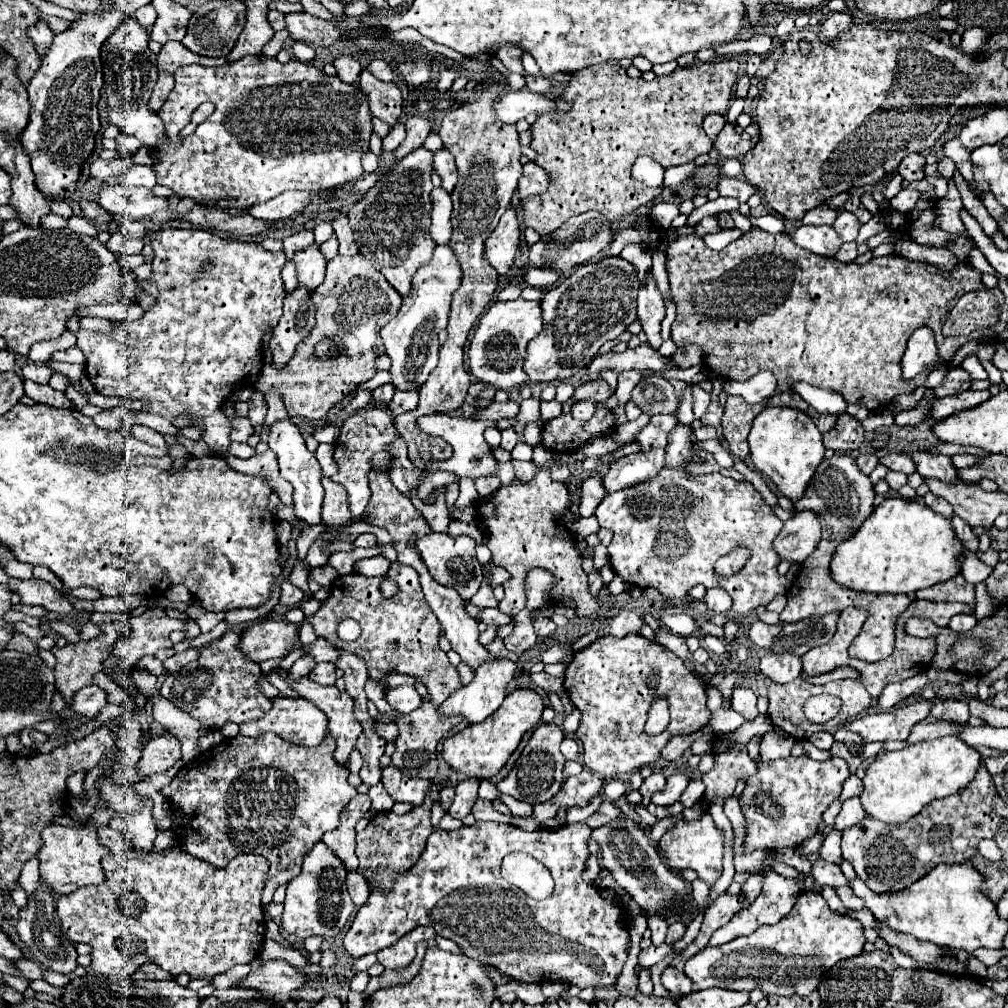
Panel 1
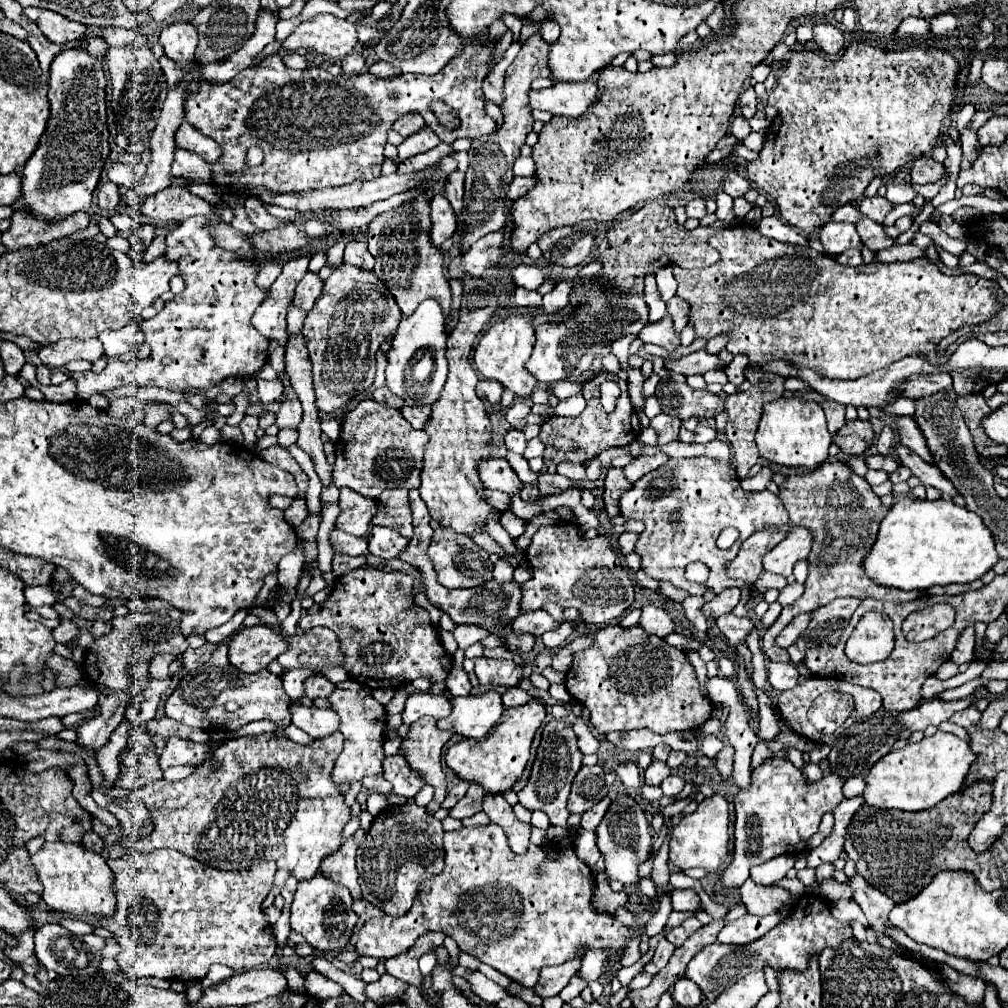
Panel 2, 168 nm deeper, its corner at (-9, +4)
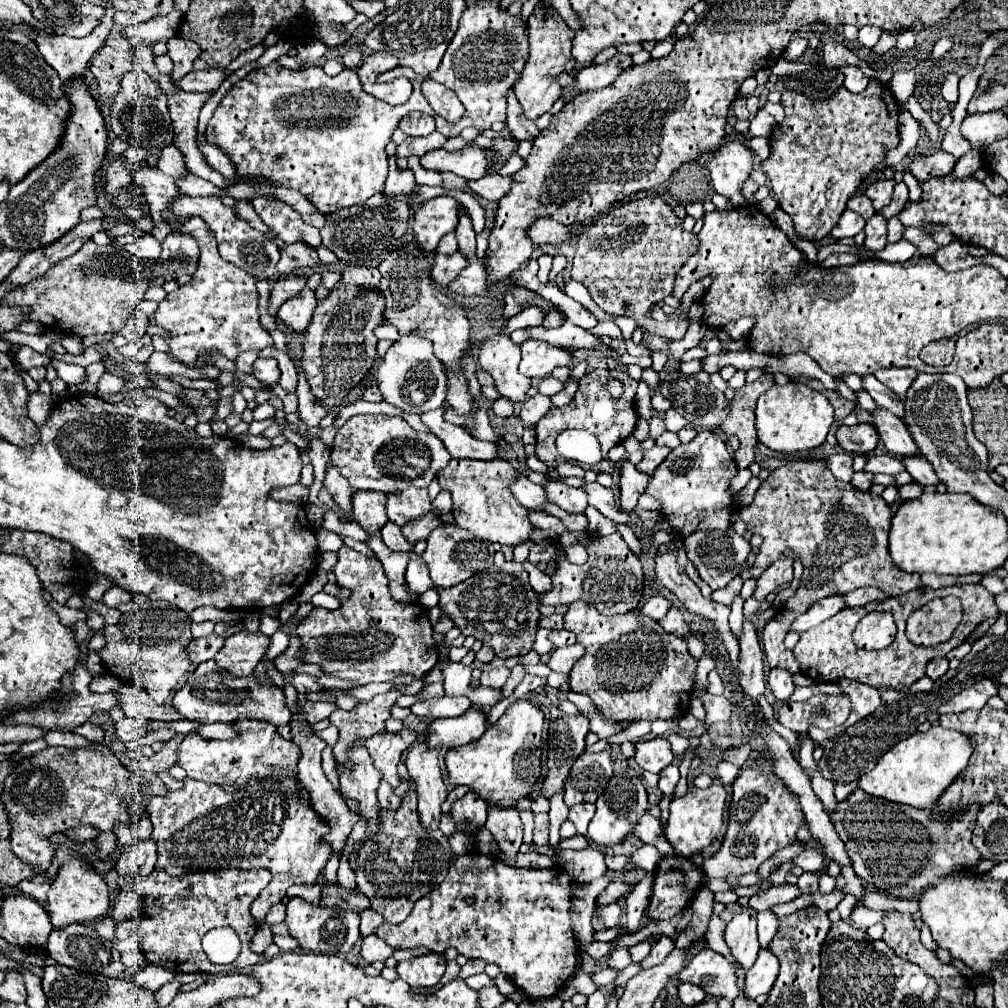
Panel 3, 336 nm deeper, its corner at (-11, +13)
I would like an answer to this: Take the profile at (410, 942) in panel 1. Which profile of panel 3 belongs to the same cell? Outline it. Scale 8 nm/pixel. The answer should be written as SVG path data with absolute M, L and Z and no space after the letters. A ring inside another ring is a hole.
M426 953L400 961L396 971L412 987L434 987L446 971L446 959L442 953Z

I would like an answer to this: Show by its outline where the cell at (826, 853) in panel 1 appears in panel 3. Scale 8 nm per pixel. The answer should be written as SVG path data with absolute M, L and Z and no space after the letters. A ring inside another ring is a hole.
M804 871L800 877L798 877L798 887L802 893L816 893L818 891L818 873L816 871Z

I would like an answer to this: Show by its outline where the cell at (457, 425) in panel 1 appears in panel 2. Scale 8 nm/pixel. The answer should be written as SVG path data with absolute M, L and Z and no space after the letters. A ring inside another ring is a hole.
M488 458L480 464L480 478L486 488L500 490L510 496L520 494L524 484L516 476L516 472L510 468L506 458Z

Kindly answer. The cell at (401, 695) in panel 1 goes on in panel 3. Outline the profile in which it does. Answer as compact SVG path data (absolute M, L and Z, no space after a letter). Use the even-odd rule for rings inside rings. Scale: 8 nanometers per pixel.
M460 695L460 697L438 697L438 699L428 699L428 701L418 701L410 709L418 717L458 717L470 707L470 699Z

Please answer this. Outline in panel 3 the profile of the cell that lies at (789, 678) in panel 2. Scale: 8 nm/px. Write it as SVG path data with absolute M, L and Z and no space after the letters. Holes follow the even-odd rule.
M772 669L768 675L768 685L774 691L776 699L786 701L792 691L794 691L794 681L792 681L792 673L788 673L786 669Z

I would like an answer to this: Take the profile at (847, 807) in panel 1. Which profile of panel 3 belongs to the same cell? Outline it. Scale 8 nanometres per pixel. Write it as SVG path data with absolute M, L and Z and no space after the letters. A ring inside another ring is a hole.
M818 847L812 849L804 849L796 859L794 865L802 867L804 871L820 871L824 869L824 853Z

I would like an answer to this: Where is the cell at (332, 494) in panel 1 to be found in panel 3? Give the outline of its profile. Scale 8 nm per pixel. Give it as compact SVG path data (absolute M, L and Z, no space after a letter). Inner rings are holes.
M356 491L352 495L352 517L368 535L374 535L380 531L380 525L388 521L384 505L386 493Z

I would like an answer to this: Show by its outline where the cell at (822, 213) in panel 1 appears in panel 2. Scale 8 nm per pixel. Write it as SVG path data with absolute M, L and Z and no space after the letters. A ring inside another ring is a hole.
M844 204L840 210L834 212L834 220L846 220L846 222L856 224L860 218L862 218L862 212L852 204Z

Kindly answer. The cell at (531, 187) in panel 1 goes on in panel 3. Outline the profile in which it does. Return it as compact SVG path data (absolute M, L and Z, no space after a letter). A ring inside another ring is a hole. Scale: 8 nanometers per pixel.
M490 173L490 175L484 175L478 181L468 181L468 185L482 199L486 199L486 201L500 201L510 191L512 177L510 175Z

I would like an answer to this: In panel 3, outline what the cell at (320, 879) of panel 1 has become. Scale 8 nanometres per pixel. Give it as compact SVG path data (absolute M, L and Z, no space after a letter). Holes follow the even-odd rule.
M292 897L288 901L288 915L286 915L286 925L292 937L300 941L300 947L306 951L316 951L316 953L348 953L358 937L360 937L360 915L352 913L350 909L342 909L338 905L334 907L324 907L324 905L314 905L308 901L302 901L300 897Z

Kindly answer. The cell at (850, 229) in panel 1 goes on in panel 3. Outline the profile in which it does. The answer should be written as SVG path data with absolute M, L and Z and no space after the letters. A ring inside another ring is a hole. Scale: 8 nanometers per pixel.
M874 213L870 219L866 219L864 233L866 233L864 245L870 251L882 251L886 247L888 243L886 241L886 219L880 213Z

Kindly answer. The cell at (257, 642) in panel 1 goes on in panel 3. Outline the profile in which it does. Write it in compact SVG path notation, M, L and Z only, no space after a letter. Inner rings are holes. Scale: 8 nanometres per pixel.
M246 629L230 635L224 641L224 647L216 653L216 663L222 669L228 669L234 677L244 677L254 673L256 665L268 653L270 637L256 631L250 633Z

